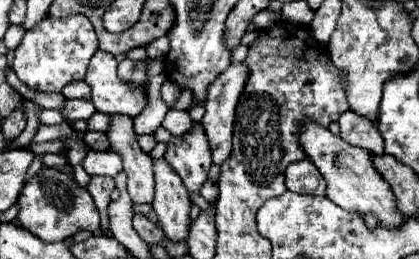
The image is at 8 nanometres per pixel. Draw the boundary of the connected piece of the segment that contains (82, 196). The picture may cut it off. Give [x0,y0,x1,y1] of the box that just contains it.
[18,168,100,242]

